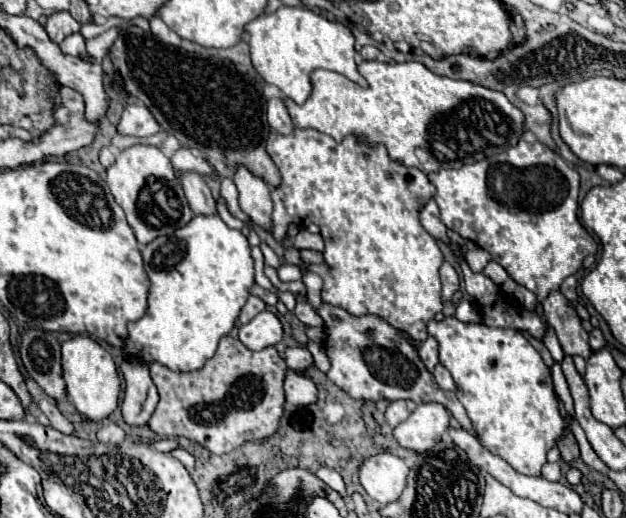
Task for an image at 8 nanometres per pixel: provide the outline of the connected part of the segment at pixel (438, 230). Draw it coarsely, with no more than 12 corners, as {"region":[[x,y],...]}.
{"region":[[430,197],[420,209],[422,227],[436,239],[448,243],[438,205]]}

